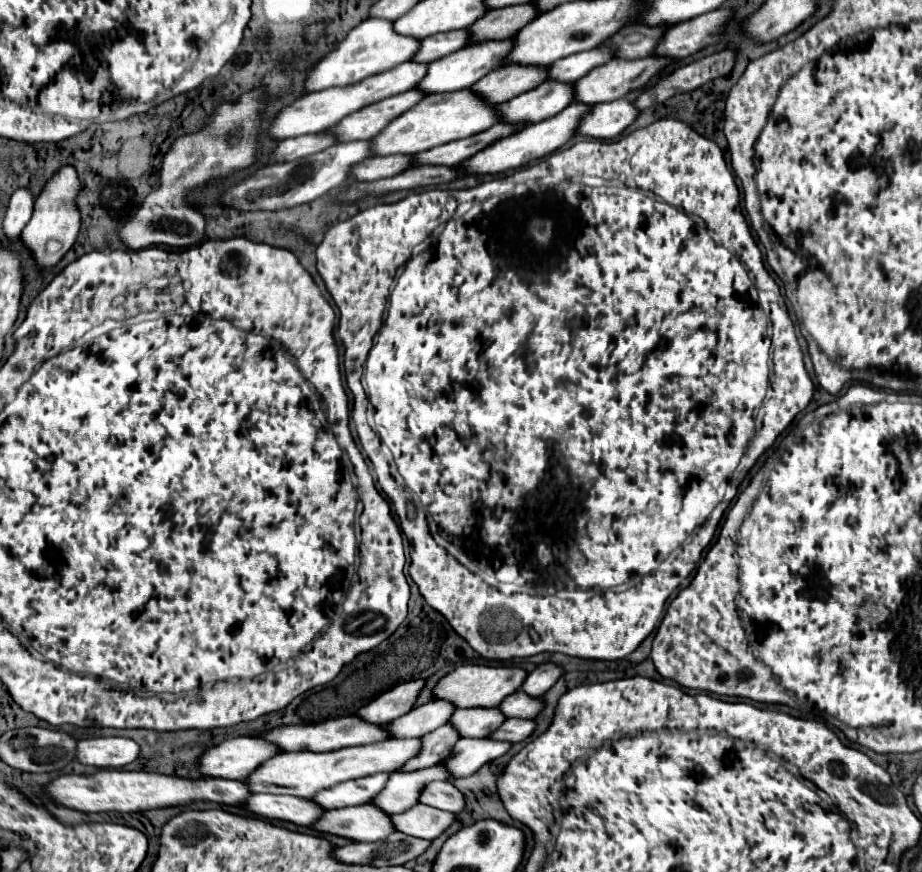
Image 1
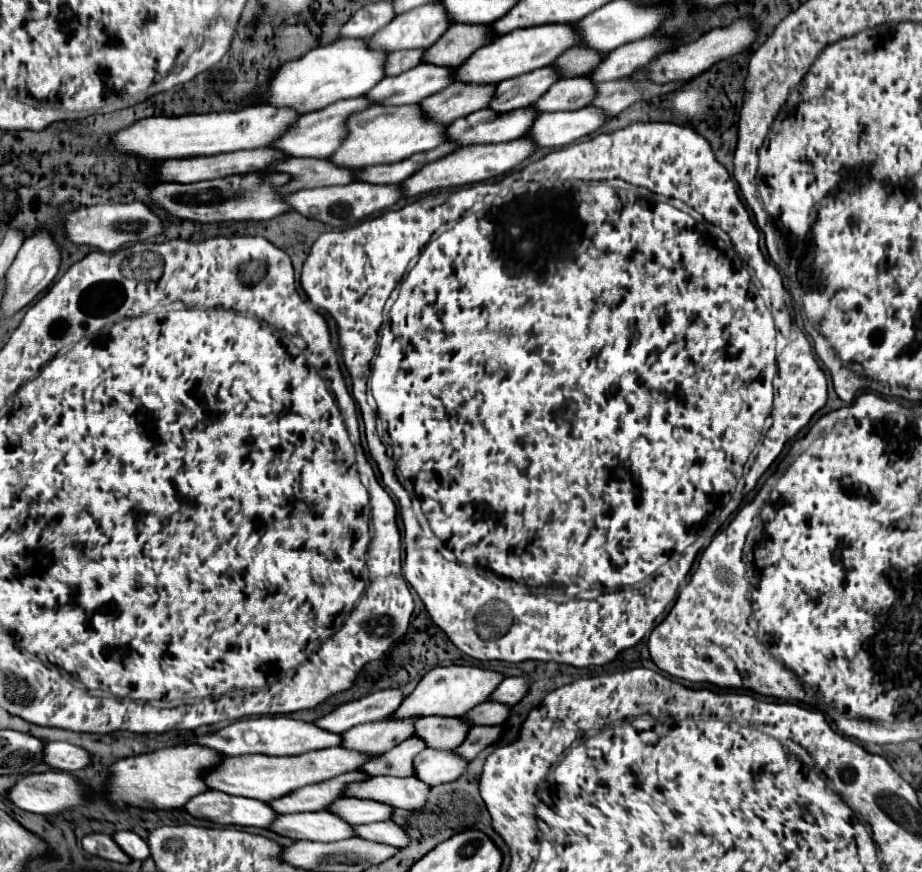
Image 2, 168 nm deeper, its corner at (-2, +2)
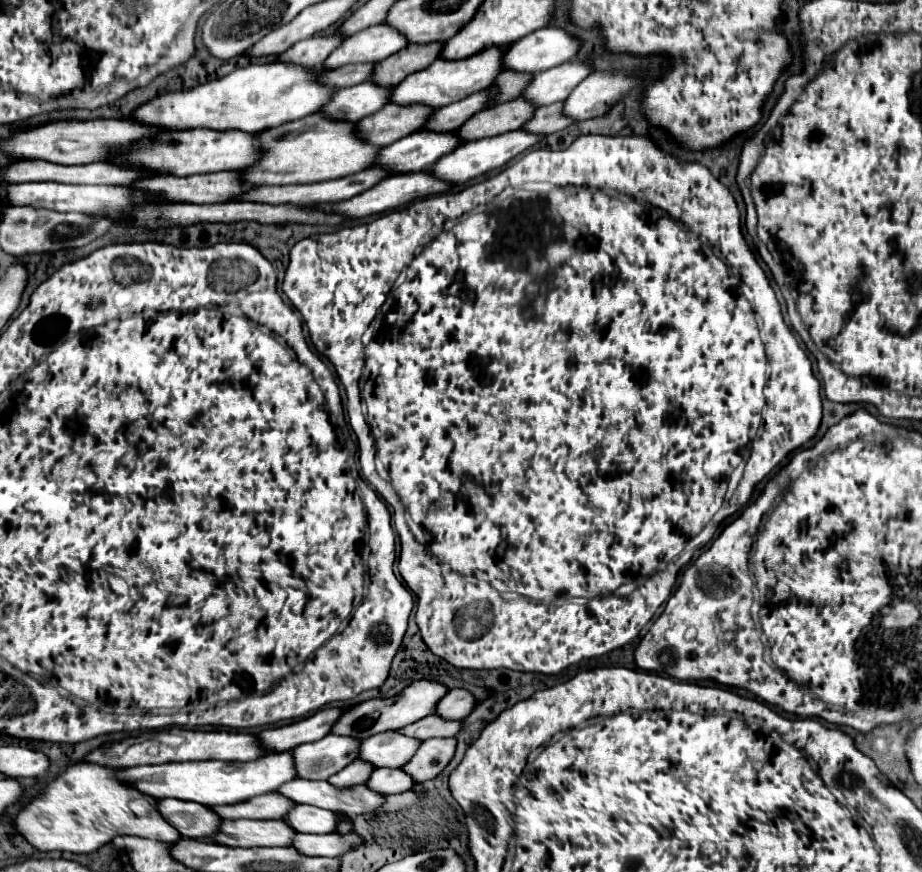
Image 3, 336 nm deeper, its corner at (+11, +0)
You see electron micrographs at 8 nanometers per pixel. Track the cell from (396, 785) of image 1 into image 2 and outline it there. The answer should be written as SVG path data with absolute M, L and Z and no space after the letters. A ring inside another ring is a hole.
M350 798L336 800L330 806L330 810L356 826L388 820L394 814L394 808L390 808L390 804L378 804L376 800L350 800Z

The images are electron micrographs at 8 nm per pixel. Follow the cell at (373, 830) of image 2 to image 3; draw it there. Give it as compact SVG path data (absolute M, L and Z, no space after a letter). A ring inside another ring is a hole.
M335 832L329 834L295 834L291 848L299 850L305 856L343 856L353 846L359 846L361 838L351 832L347 836L339 836Z

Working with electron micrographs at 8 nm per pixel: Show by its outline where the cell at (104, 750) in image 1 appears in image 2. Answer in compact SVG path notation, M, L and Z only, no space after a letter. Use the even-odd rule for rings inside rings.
M48 742L44 748L44 760L48 766L64 772L76 772L92 762L88 750L70 742Z

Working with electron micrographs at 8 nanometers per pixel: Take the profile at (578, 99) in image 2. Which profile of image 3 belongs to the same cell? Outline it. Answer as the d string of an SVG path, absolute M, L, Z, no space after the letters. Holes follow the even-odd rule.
M515 98L511 102L503 102L493 108L485 108L481 112L473 114L473 118L469 118L457 130L457 136L463 142L469 142L469 140L481 140L481 138L499 136L499 134L505 134L511 130L519 130L527 122L527 118L533 114L533 110L535 110L535 106L531 106L523 98Z

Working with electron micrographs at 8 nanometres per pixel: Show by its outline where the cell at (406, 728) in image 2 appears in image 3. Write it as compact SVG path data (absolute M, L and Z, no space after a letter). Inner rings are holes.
M327 734L319 742L297 746L291 754L299 778L327 780L331 774L337 774L357 758L359 744L361 742L357 738Z

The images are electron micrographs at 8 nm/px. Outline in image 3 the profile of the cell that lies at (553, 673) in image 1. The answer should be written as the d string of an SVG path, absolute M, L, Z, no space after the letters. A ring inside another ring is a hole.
M455 688L449 690L445 698L441 698L441 702L437 702L437 712L433 714L445 720L461 720L473 710L473 706L475 706L475 698L467 690Z

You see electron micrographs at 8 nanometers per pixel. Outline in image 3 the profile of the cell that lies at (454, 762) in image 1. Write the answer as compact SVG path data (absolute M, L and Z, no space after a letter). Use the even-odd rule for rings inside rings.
M381 768L373 770L373 774L365 782L369 790L389 796L389 794L401 794L405 790L411 790L415 782L411 780L409 774L405 774L401 768Z

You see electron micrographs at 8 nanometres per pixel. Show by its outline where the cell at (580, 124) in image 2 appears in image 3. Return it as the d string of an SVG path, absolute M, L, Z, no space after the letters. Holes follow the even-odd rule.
M511 130L511 132L505 132L501 136L493 136L493 138L485 138L485 140L475 140L475 142L465 142L457 150L453 150L453 154L441 158L441 162L435 162L433 166L429 166L427 172L433 174L433 176L439 176L441 180L445 180L449 184L465 184L465 182L473 180L475 176L479 176L483 172L489 172L493 168L501 168L511 158L515 158L517 154L529 150L539 140L543 140L543 136L529 134L529 132L523 132L523 130Z

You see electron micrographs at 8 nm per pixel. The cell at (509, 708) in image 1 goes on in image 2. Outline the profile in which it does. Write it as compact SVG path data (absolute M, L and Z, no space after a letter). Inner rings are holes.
M486 700L484 704L478 704L478 708L472 708L464 718L472 720L472 724L504 724L508 722L512 712L512 706L498 704L496 700Z

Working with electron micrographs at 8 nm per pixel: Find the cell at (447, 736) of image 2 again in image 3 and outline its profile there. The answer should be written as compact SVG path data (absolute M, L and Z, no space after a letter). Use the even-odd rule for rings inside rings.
M395 730L375 734L361 742L359 760L369 762L373 768L401 768L419 748L419 740L403 736Z

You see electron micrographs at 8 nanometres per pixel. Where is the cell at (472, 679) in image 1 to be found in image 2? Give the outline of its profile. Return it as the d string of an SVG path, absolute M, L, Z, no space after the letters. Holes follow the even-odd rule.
M478 666L434 668L418 682L416 690L410 696L406 696L406 700L400 704L394 716L408 718L408 716L430 716L438 712L442 712L440 716L464 716L466 712L470 712L470 708L486 702L494 694L494 688L498 688L498 684L504 678L506 676L500 672L478 668Z

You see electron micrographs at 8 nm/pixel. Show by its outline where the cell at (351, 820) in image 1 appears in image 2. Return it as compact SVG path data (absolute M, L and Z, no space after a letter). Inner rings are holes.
M330 810L278 816L278 820L272 824L272 830L292 840L316 842L336 842L354 836L354 826L346 824L346 820L342 820L338 814Z

